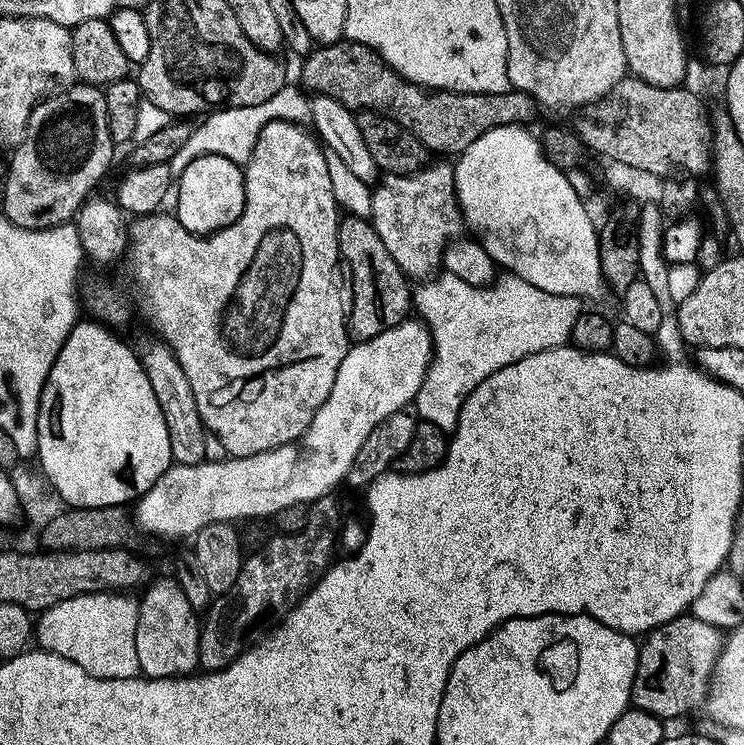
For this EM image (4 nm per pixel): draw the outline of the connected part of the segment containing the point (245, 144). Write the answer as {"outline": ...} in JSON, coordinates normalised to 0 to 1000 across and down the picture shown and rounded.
{"outline":[[[384,113],[379,121],[374,121],[368,126],[367,132],[360,132],[358,137],[348,138],[347,142],[312,144],[284,149],[274,158],[277,160],[274,164],[267,162],[262,168],[258,183],[224,219],[231,236],[241,239],[261,212],[274,209],[304,211],[316,220],[332,221],[339,209],[341,191],[345,189],[353,169],[374,161],[402,166],[415,165],[418,156],[415,130],[399,114],[395,115]]]}

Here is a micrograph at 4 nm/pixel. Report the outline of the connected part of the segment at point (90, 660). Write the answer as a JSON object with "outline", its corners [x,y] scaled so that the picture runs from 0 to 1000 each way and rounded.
{"outline":[[[122,795],[78,808],[78,813],[52,823],[46,838],[47,863],[60,875],[105,889],[110,899],[136,913],[151,907],[187,907],[185,872],[180,872],[185,811],[177,803],[160,795]]]}

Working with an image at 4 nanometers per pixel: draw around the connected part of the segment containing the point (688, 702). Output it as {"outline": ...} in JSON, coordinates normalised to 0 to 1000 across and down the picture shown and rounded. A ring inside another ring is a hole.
{"outline":[[[921,824],[884,840],[864,859],[855,885],[848,944],[894,969],[933,954],[940,945],[942,949],[952,938],[957,901],[973,867],[969,844],[944,835],[944,830]]]}

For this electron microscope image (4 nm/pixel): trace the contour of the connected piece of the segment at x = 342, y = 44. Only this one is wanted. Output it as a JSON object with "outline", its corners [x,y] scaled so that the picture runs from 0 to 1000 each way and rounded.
{"outline":[[[466,51],[456,54],[452,59],[421,63],[419,70],[407,77],[405,86],[409,87],[403,91],[405,109],[402,107],[402,111],[415,125],[441,128],[472,148],[505,149],[550,176],[562,191],[570,193],[577,205],[598,204],[599,208],[606,209],[602,212],[616,211],[638,187],[648,184],[648,180],[653,180],[655,176],[664,174],[665,170],[685,169],[687,166],[714,168],[714,161],[719,158],[720,150],[723,152],[720,136],[714,134],[706,123],[692,121],[681,123],[599,123],[566,118],[555,107],[535,101],[497,62]]]}

